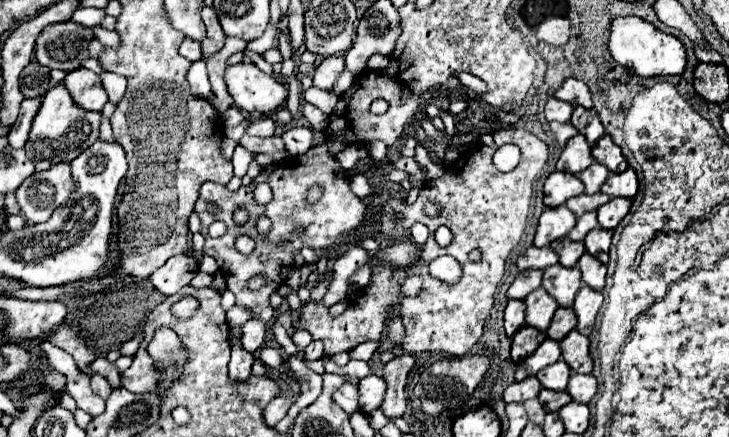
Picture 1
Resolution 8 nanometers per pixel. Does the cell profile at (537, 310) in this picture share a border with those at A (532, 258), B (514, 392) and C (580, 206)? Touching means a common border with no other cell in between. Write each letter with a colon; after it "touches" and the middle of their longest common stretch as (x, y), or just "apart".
A: apart
B: apart
C: apart

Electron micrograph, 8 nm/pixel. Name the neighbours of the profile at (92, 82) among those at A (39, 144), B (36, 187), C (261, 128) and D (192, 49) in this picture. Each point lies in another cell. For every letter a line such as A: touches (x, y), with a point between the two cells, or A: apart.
A: touches (74, 101)
B: apart
C: apart
D: apart

